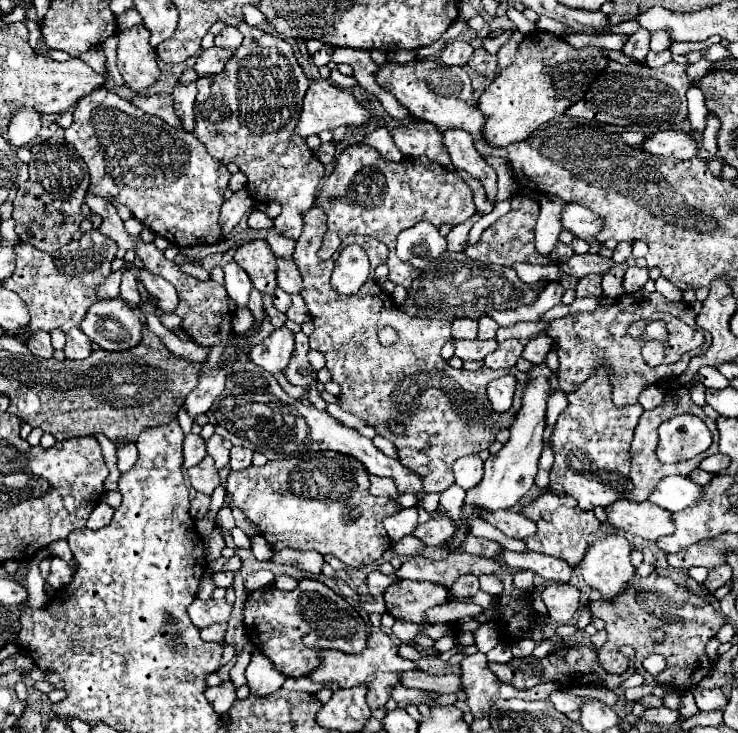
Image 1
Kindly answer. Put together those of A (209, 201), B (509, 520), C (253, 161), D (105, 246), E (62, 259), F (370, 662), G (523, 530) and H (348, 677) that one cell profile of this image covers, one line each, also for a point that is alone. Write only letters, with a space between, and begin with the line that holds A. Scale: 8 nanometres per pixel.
A
B G
C
D E
F H

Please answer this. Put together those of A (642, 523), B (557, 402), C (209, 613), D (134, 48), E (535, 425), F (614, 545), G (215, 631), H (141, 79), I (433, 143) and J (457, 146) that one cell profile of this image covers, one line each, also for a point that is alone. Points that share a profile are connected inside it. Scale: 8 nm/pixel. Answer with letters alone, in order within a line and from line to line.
A
B
C
D H
E
F
G
I
J

